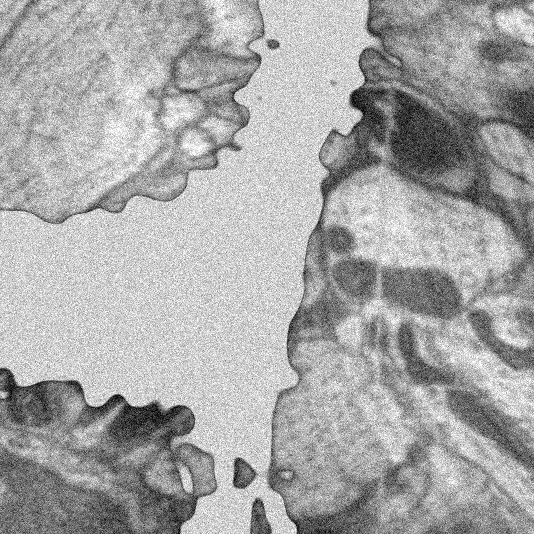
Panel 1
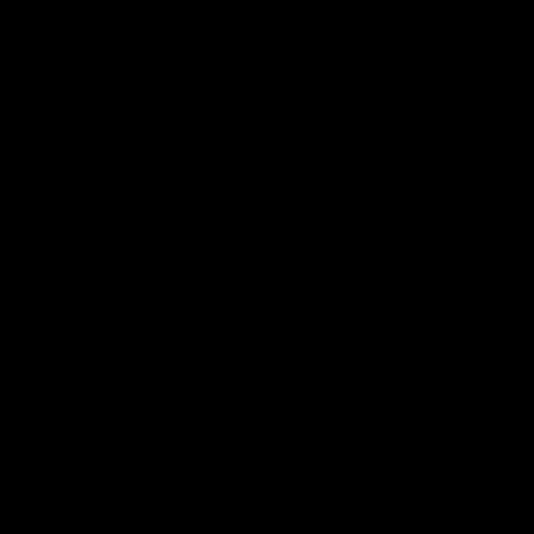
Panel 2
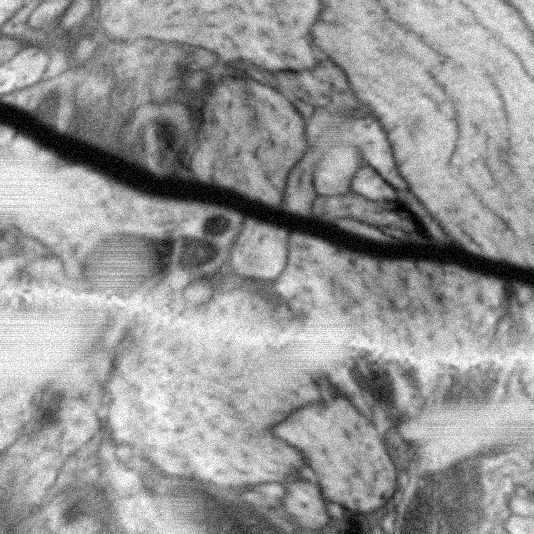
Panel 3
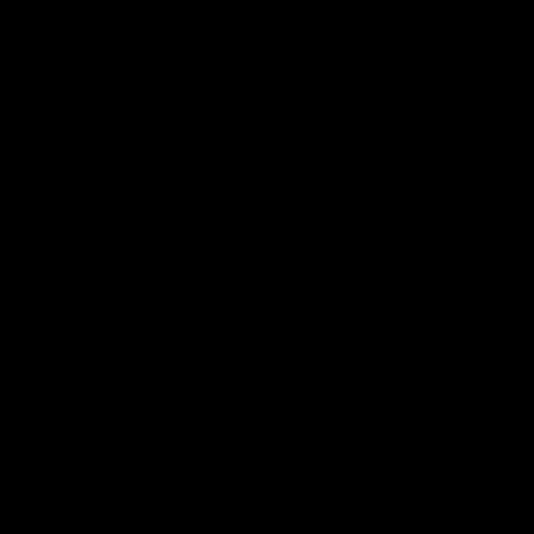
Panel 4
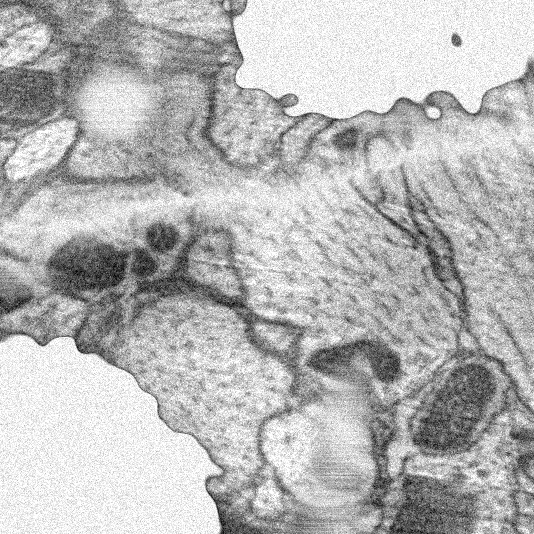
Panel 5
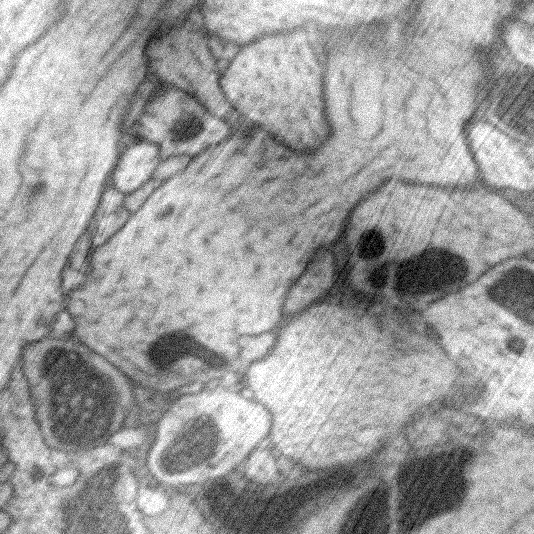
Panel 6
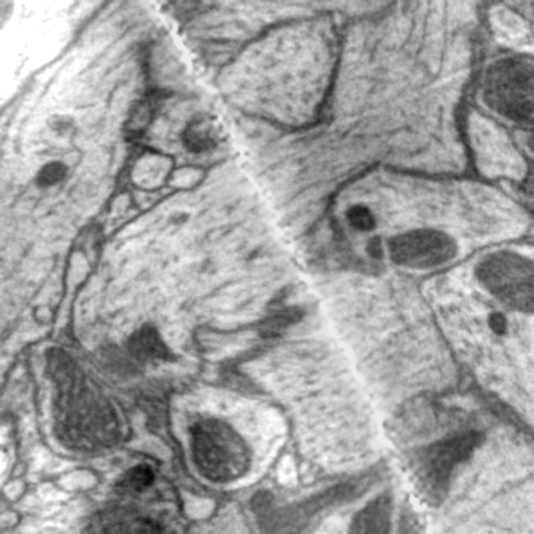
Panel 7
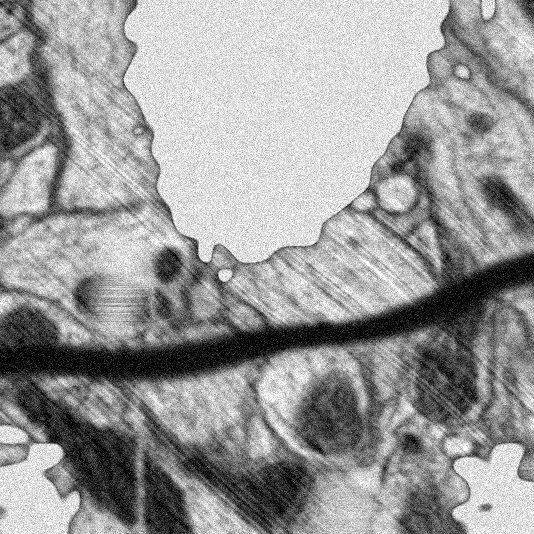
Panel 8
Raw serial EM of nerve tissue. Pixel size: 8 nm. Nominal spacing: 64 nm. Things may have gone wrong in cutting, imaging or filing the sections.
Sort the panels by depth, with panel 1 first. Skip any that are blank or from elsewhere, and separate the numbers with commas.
1, 3, 5, 6, 7, 8

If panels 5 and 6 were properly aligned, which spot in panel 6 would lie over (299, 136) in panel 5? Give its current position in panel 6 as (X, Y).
(240, 127)

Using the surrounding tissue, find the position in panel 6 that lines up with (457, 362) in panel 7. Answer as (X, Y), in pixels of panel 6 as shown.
(468, 378)

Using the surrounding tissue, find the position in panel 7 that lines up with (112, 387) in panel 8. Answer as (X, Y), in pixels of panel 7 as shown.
(411, 410)

